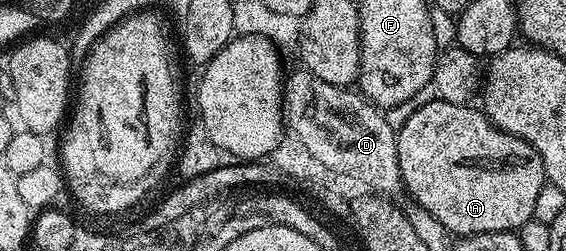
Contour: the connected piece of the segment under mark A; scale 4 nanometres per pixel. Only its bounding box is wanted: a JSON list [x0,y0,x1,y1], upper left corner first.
[396,100,547,233]

